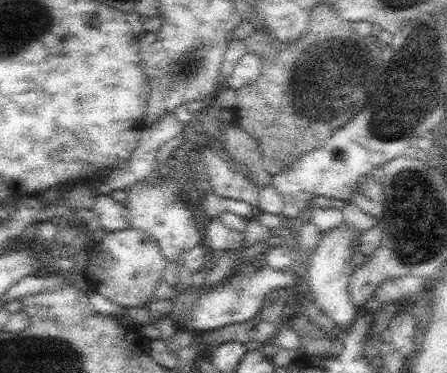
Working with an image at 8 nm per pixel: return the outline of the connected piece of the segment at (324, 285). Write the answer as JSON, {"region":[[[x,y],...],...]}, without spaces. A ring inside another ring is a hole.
{"region":[[[345,222],[330,229],[322,236],[318,249],[312,252],[309,264],[303,271],[304,282],[309,286],[313,303],[345,332],[350,331],[358,315],[358,308],[353,305],[349,293],[349,281],[357,269],[352,261],[359,240],[360,235],[356,234],[356,229]]]}

